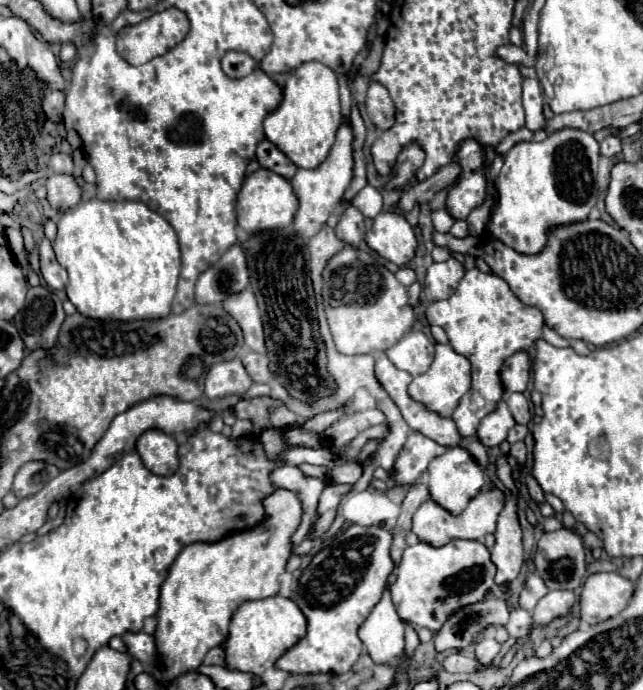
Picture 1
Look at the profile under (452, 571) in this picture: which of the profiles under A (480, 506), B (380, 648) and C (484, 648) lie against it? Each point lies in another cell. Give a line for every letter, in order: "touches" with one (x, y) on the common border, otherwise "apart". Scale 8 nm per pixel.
A: touches (449, 541)
B: touches (395, 607)
C: apart

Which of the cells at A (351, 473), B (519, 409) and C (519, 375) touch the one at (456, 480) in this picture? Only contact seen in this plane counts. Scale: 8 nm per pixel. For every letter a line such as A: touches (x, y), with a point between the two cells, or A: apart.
A: apart
B: apart
C: apart

